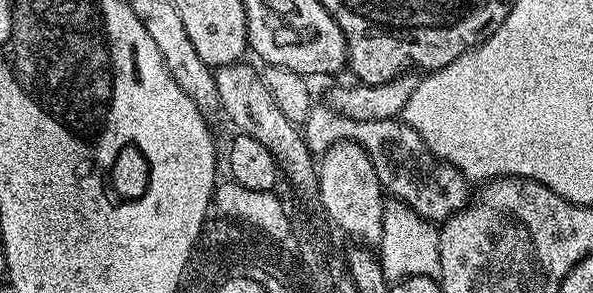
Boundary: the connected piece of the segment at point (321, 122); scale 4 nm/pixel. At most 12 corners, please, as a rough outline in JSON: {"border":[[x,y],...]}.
{"border":[[309,111],[314,156],[359,144],[382,192],[424,219],[450,219],[470,180],[400,118]]}

